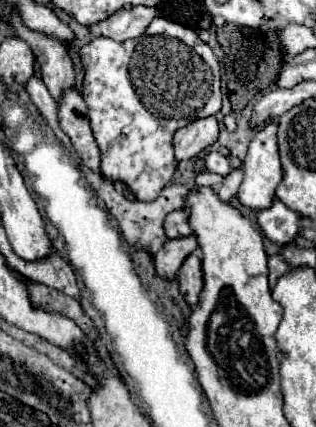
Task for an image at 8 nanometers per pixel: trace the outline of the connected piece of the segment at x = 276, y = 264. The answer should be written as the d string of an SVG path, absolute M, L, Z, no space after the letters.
M275 254L275 256L271 256L271 258L269 258L267 268L269 268L269 286L273 288L273 286L275 286L275 282L277 282L277 278L279 278L279 276L283 276L291 266L283 260L283 256L281 256L281 254Z

